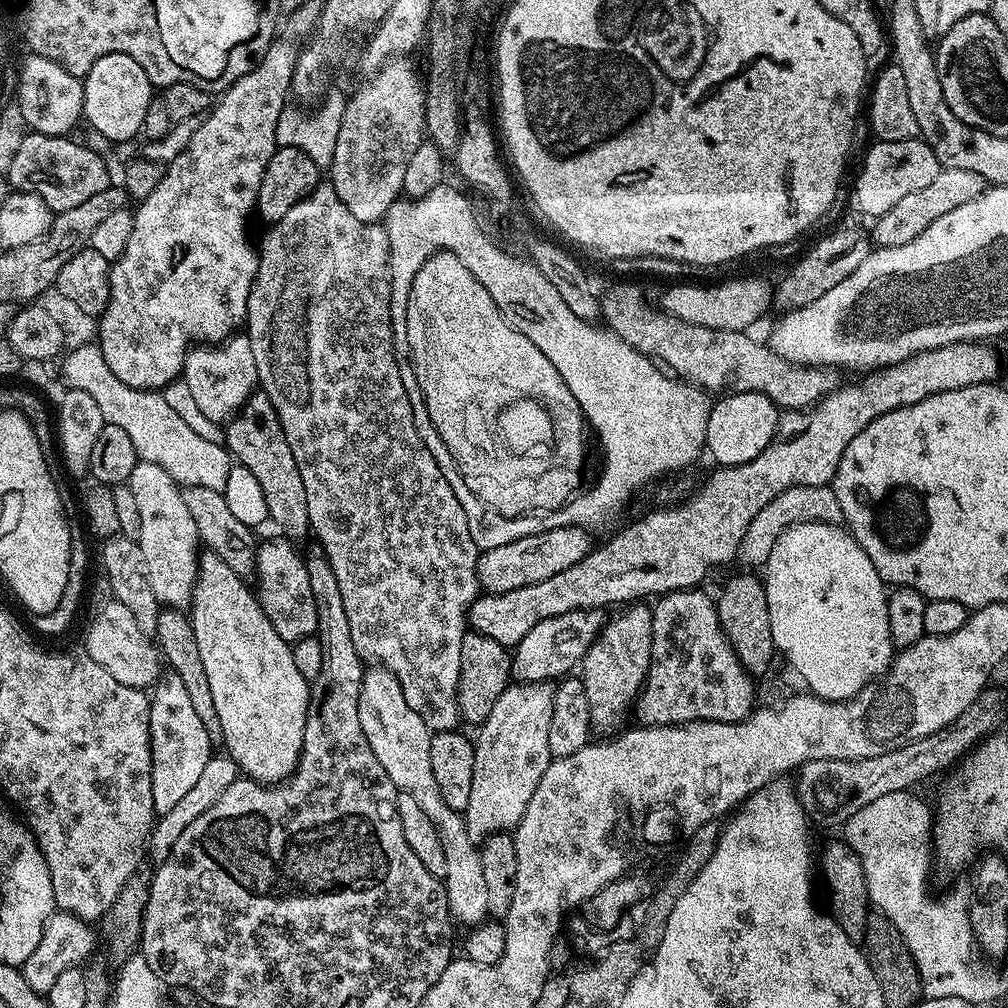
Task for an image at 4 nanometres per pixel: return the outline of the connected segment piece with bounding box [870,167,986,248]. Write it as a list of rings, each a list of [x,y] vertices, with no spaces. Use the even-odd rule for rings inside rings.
[[[941,167],[938,178],[934,182],[929,182],[922,190],[914,190],[906,194],[906,198],[901,198],[895,206],[890,206],[886,214],[875,217],[876,224],[870,231],[870,240],[876,248],[893,248],[894,246],[906,246],[906,242],[914,242],[926,226],[938,222],[942,214],[950,214],[950,210],[958,210],[958,206],[966,206],[978,194],[985,190],[985,180],[970,170],[950,169]]]

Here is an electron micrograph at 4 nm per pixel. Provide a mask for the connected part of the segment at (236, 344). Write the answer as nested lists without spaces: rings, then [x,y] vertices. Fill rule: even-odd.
[[[233,334],[227,340],[211,346],[196,346],[184,357],[182,384],[188,387],[188,396],[192,404],[208,420],[227,422],[244,407],[258,388],[258,370],[254,366],[254,349],[250,347],[250,338],[246,334]]]

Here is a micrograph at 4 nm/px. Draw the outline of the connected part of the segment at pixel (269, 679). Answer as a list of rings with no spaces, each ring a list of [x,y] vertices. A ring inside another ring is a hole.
[[[204,550],[199,553],[198,557],[199,572],[196,585],[193,588],[190,619],[194,638],[198,638],[198,654],[202,654],[202,666],[206,670],[206,678],[210,681],[210,694],[214,694],[214,710],[218,710],[218,722],[222,722],[222,744],[228,747],[225,748],[227,755],[231,756],[237,769],[247,779],[256,780],[260,784],[279,784],[292,775],[297,762],[300,761],[300,751],[306,730],[306,718],[310,707],[310,700],[308,701],[310,681],[302,678],[302,674],[298,674],[298,666],[294,666],[294,654],[290,645],[282,638],[278,638],[278,630],[274,630],[274,626],[270,626],[270,618],[266,618],[255,591],[249,585],[248,588],[244,585],[247,584],[245,577],[234,574],[234,570],[230,570],[230,566],[226,566],[226,562],[222,562],[222,558],[218,558],[218,554]]]

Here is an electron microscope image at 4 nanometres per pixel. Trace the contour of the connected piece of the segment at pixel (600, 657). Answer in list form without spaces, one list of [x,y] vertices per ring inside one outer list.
[[[632,604],[621,612],[623,613],[613,619],[611,617],[600,629],[600,634],[595,642],[587,648],[587,654],[584,655],[580,663],[580,671],[582,670],[580,679],[589,704],[590,721],[594,724],[620,721],[627,708],[629,711],[629,708],[635,703],[635,699],[644,686],[645,676],[649,670],[649,660],[653,646],[652,611],[647,605]]]

